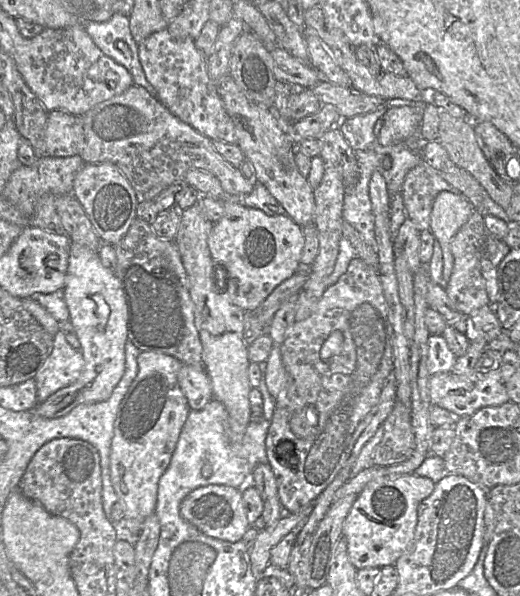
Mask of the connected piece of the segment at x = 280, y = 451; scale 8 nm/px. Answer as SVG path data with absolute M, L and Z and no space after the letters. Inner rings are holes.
M359 256L354 257L347 271L325 290L313 313L305 320L296 321L289 328L280 347L282 361L289 375L289 387L281 391L275 399L275 410L266 437L268 463L276 478L280 503L288 513L308 510L311 503L334 481L348 460L356 428L378 402L386 381L392 377L392 336L393 328L378 271ZM335 330L343 333L343 350L339 355L324 361L320 356L321 347ZM305 406L315 407L318 424L308 437L299 438L293 434L289 423L292 416Z

